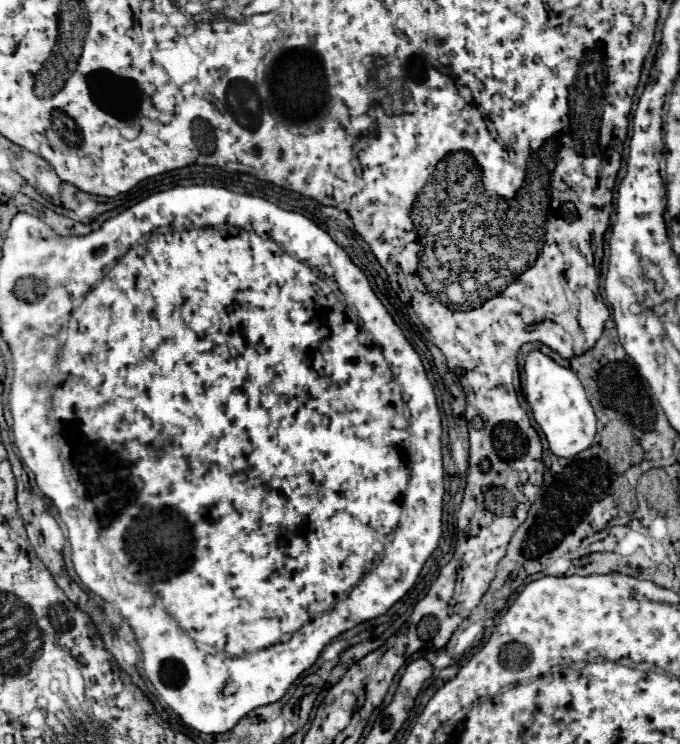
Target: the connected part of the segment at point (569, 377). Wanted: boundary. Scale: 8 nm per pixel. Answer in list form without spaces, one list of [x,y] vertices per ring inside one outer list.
[[[539,350],[529,352],[525,360],[525,398],[533,410],[535,422],[541,426],[549,450],[561,458],[573,458],[591,446],[595,438],[595,412],[587,400],[587,394],[579,378],[569,370],[553,362]]]

